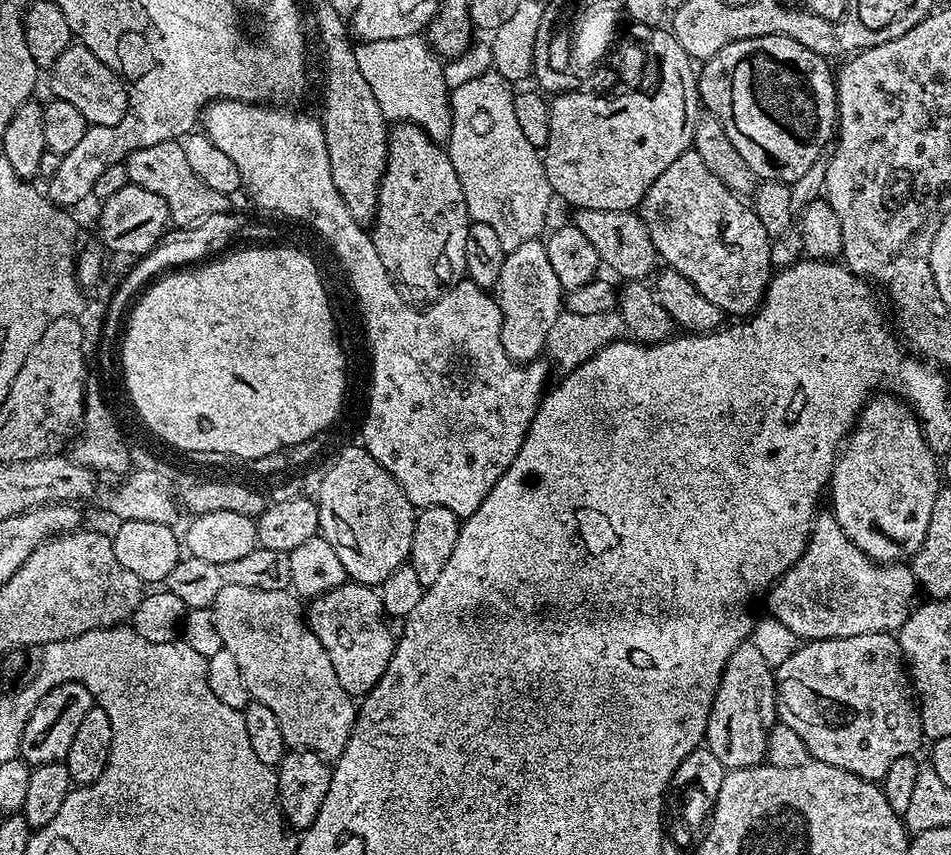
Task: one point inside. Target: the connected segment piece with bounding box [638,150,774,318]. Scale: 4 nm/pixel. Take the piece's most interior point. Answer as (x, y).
(699, 227)

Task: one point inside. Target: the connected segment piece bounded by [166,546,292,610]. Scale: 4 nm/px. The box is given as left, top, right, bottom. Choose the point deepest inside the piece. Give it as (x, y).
(197, 582)

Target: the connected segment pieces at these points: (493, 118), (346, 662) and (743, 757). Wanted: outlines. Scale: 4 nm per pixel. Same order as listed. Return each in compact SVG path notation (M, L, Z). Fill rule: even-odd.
M496 71L482 74L451 89L452 133L446 141L446 151L462 182L462 194L468 207L468 215L473 221L485 223L498 234L505 253L513 252L522 242L530 242L541 235L548 220L548 207L554 201L554 193L546 178L544 158L541 149L530 146L530 141L522 135L514 115L514 88L506 78Z
M346 582L326 594L315 597L307 605L306 619L308 628L322 642L322 650L330 654L330 662L334 662L334 674L338 674L338 686L346 690L353 698L363 698L368 691L386 674L386 666L390 666L392 651L396 648L396 641L392 640L390 633L386 630L384 621L384 607L380 601L380 593L373 585Z
M739 644L722 670L718 690L710 706L710 718L704 731L706 747L718 762L722 762L725 770L753 768L755 764L765 763L768 732L777 722L774 668L767 664L754 644Z

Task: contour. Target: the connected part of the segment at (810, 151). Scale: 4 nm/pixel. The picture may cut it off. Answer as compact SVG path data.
M785 36L730 42L730 46L718 50L716 56L703 61L698 72L701 105L722 122L722 130L726 130L746 166L750 166L761 181L777 180L791 186L833 143L838 128L836 82L828 64L825 57L814 54L814 50L806 50L802 42Z

